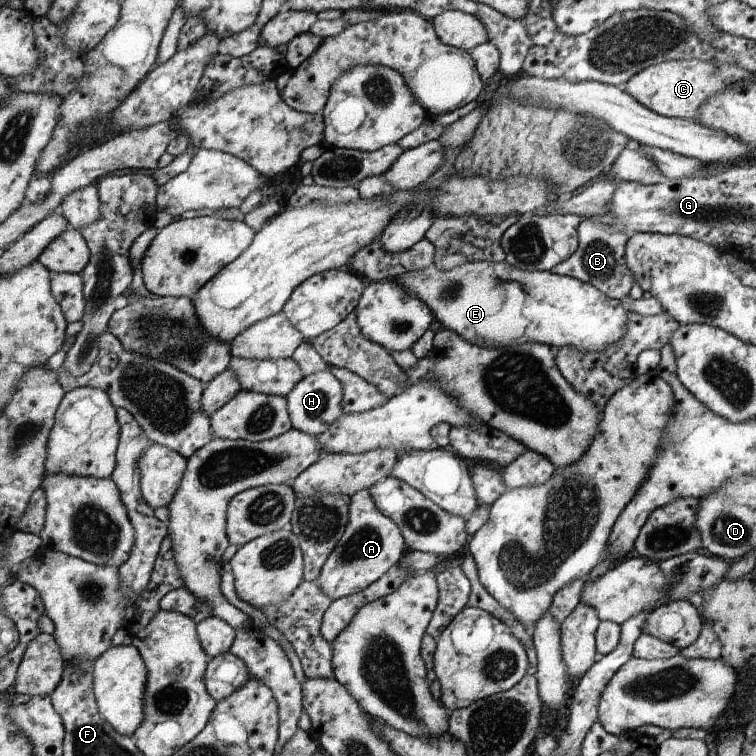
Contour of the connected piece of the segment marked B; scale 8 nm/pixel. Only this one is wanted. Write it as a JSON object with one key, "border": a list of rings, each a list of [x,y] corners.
{"border":[[[590,218],[585,220],[578,228],[578,236],[580,243],[575,254],[559,266],[555,266],[553,272],[560,275],[569,275],[596,286],[607,296],[622,300],[629,312],[635,311],[643,316],[657,316],[664,311],[661,302],[653,296],[645,294],[641,299],[629,297],[629,290],[636,283],[626,259],[626,246],[629,235],[613,230],[609,223],[602,218]]]}

